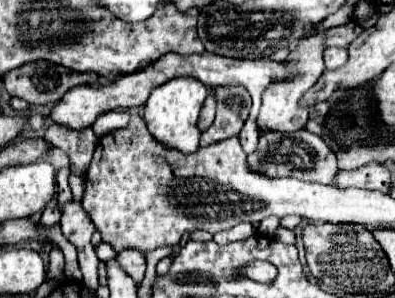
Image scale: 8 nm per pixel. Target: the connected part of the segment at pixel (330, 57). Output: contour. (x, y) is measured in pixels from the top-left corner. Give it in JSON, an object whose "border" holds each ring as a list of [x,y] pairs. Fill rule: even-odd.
{"border":[[[341,47],[325,49],[325,67],[327,69],[337,69],[337,67],[345,65],[345,61],[347,61],[347,49],[341,49]]]}

